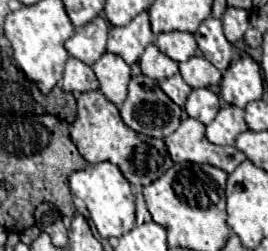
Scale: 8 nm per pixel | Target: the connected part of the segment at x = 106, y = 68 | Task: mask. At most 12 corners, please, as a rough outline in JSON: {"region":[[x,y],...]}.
{"region":[[106,52],[94,66],[100,92],[120,106],[130,66]]}

